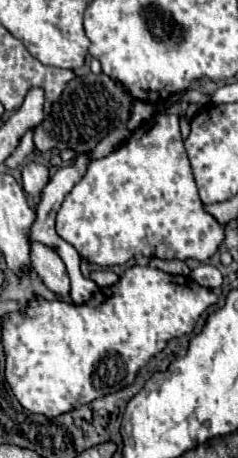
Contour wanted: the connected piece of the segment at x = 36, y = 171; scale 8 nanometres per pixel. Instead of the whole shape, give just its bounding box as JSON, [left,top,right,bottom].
[22,163,48,207]

